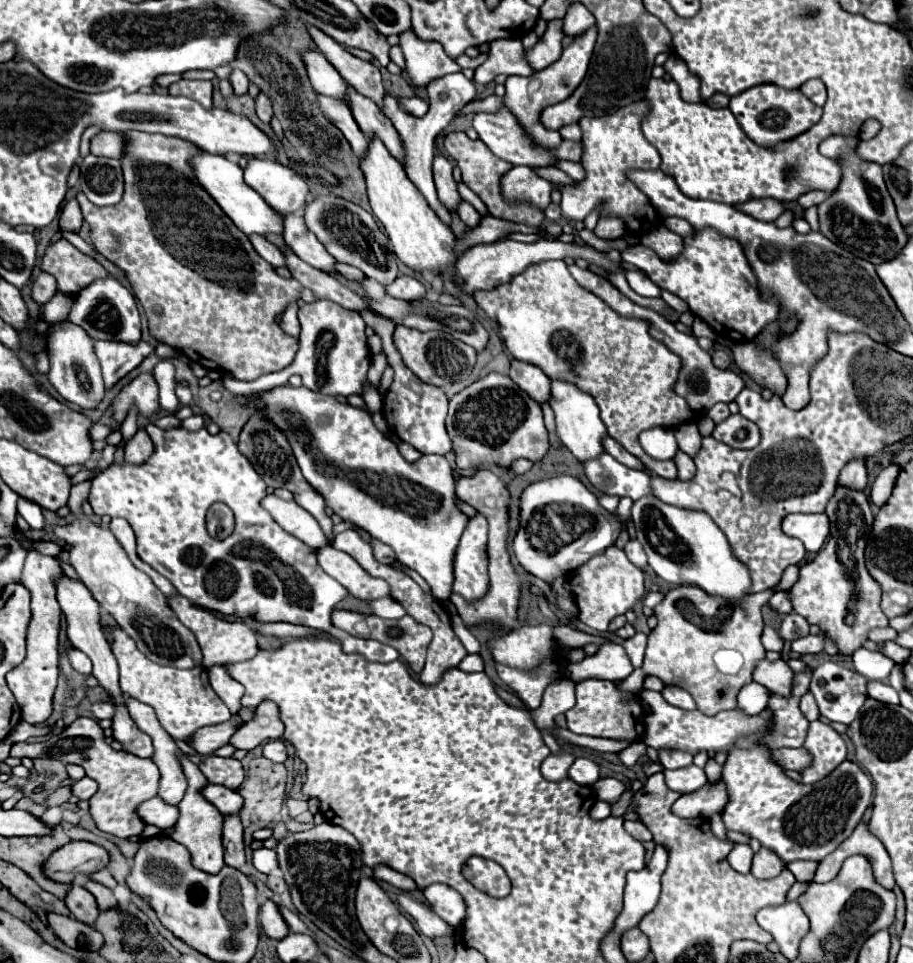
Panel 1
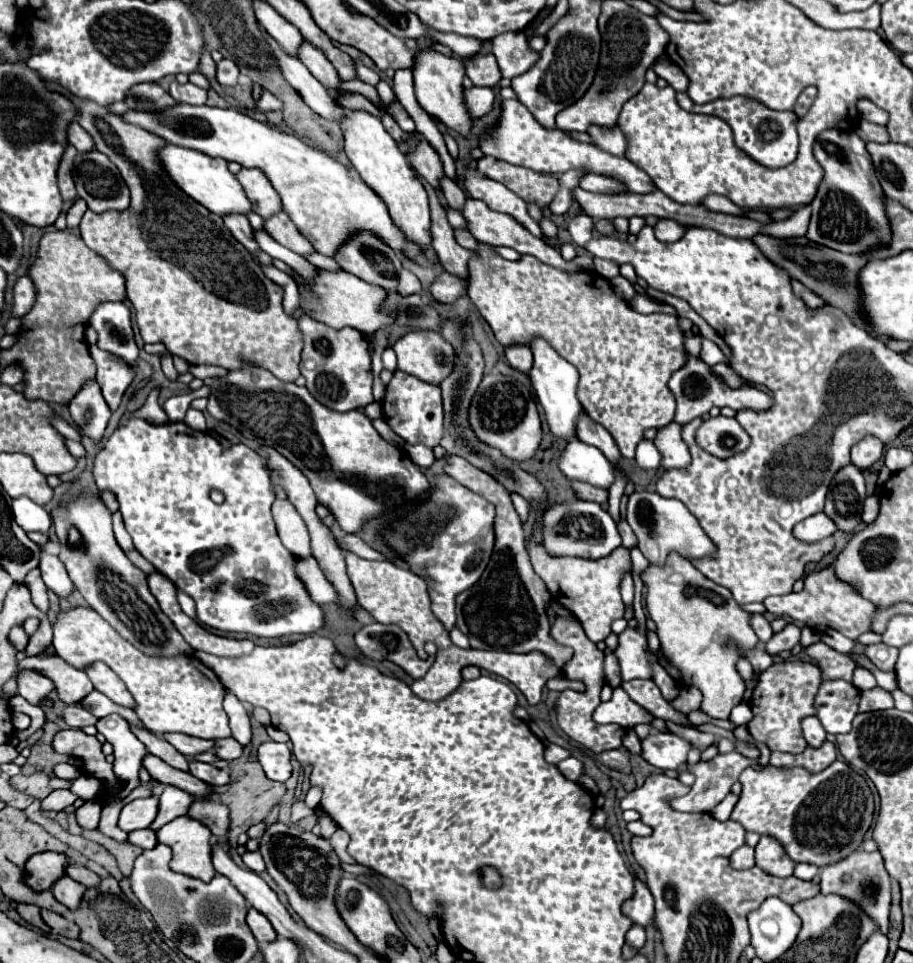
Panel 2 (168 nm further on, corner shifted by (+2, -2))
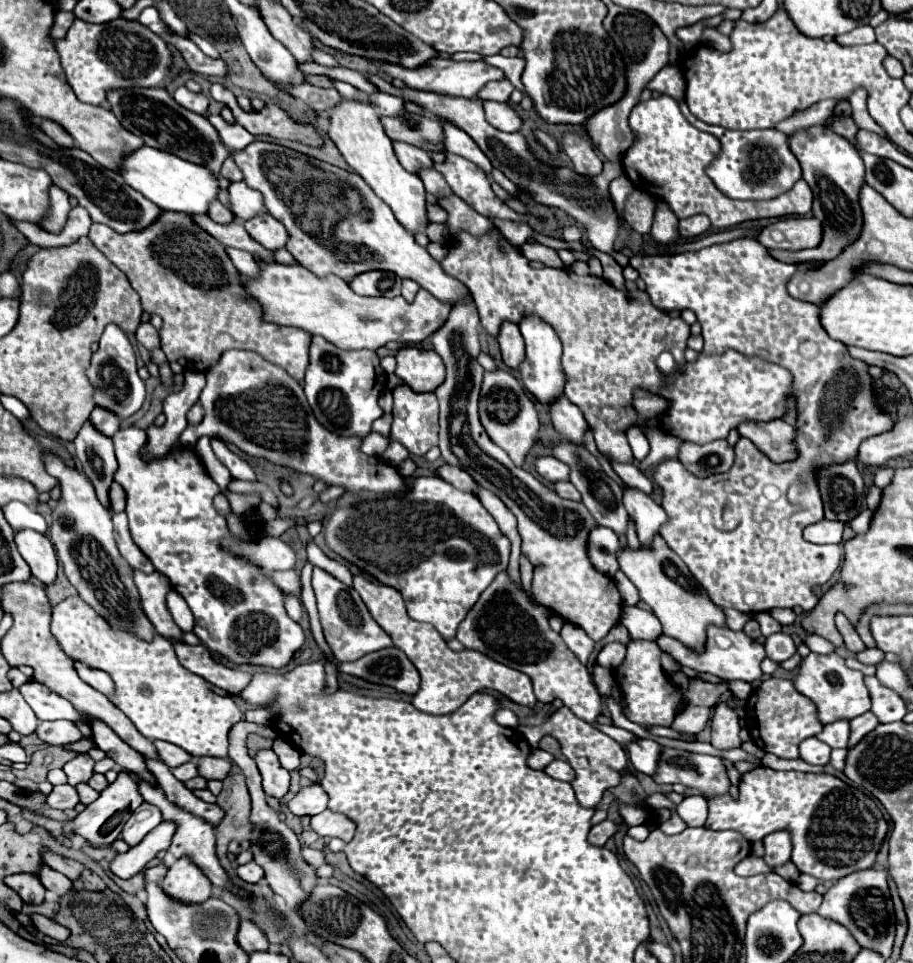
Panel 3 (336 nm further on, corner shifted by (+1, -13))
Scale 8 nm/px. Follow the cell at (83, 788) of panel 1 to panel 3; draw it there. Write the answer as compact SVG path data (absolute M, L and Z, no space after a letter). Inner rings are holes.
M78 784L76 790L78 790L78 796L80 796L80 802L86 804L86 806L98 798L98 792L92 790L88 784Z

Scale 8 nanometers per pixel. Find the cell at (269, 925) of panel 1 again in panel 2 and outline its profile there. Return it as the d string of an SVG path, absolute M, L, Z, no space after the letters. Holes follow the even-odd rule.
M253 907L247 913L247 925L251 927L251 931L253 931L253 935L255 935L255 939L259 943L263 943L263 941L275 941L277 939L275 929L271 927L271 923L267 923L267 917L259 915L259 911L255 911Z

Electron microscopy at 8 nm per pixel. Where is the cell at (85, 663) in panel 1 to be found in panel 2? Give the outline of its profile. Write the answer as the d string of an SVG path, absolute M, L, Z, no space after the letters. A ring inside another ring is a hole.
M75 607L59 615L57 623L53 625L53 647L65 663L79 669L85 669L95 661L107 663L127 685L137 703L135 713L153 733L175 731L201 739L231 736L227 713L221 705L225 687L221 685L219 677L197 657L147 657L125 641L101 615L85 607Z

